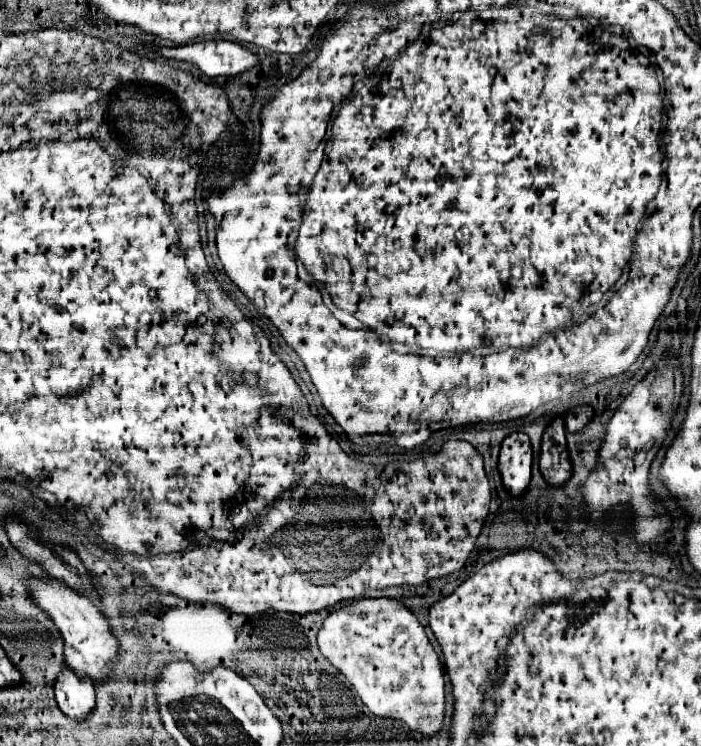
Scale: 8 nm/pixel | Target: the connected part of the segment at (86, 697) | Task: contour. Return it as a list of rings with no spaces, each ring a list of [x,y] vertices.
[[[64,665],[54,681],[58,707],[74,719],[84,719],[94,709],[94,685],[90,677],[80,677],[70,665]]]

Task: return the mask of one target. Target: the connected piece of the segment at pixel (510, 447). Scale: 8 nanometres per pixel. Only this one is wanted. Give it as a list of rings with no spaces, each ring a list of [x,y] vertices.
[[[516,431],[502,441],[498,469],[504,487],[512,495],[518,497],[526,491],[530,483],[530,471],[532,471],[532,447],[526,433]]]

